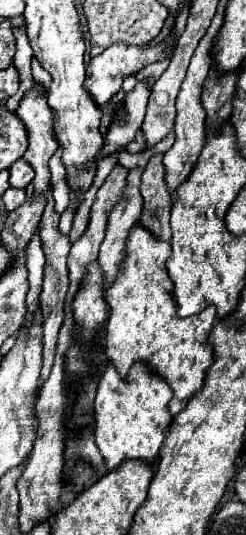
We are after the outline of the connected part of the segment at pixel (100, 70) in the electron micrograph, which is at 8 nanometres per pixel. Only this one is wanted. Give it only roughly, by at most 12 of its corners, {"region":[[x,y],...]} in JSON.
{"region":[[165,41],[117,43],[87,65],[85,91],[107,103],[129,73],[165,57]]}

